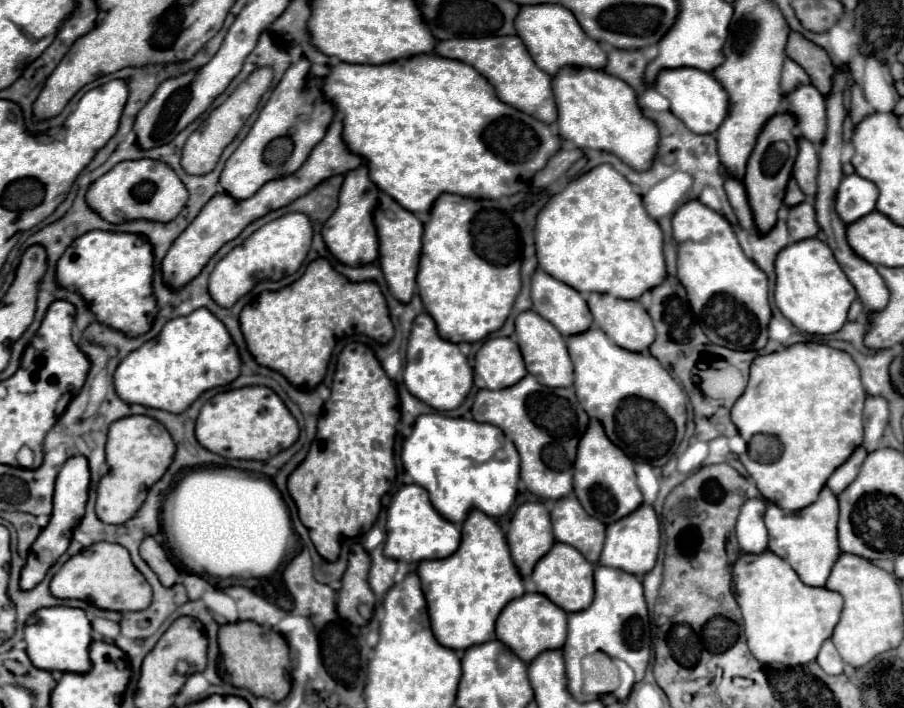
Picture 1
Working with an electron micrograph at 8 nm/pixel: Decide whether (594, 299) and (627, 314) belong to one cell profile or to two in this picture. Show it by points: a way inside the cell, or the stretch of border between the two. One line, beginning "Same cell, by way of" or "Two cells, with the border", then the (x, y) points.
Same cell, by way of (610, 308)

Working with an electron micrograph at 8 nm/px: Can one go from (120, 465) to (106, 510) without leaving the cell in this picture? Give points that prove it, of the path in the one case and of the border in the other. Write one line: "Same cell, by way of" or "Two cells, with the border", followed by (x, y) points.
Same cell, by way of (108, 512)

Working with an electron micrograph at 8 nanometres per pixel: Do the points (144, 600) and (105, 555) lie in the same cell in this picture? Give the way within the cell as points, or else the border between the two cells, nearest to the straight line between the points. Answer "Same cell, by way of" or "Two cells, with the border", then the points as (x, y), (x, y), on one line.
Same cell, by way of (123, 580)

